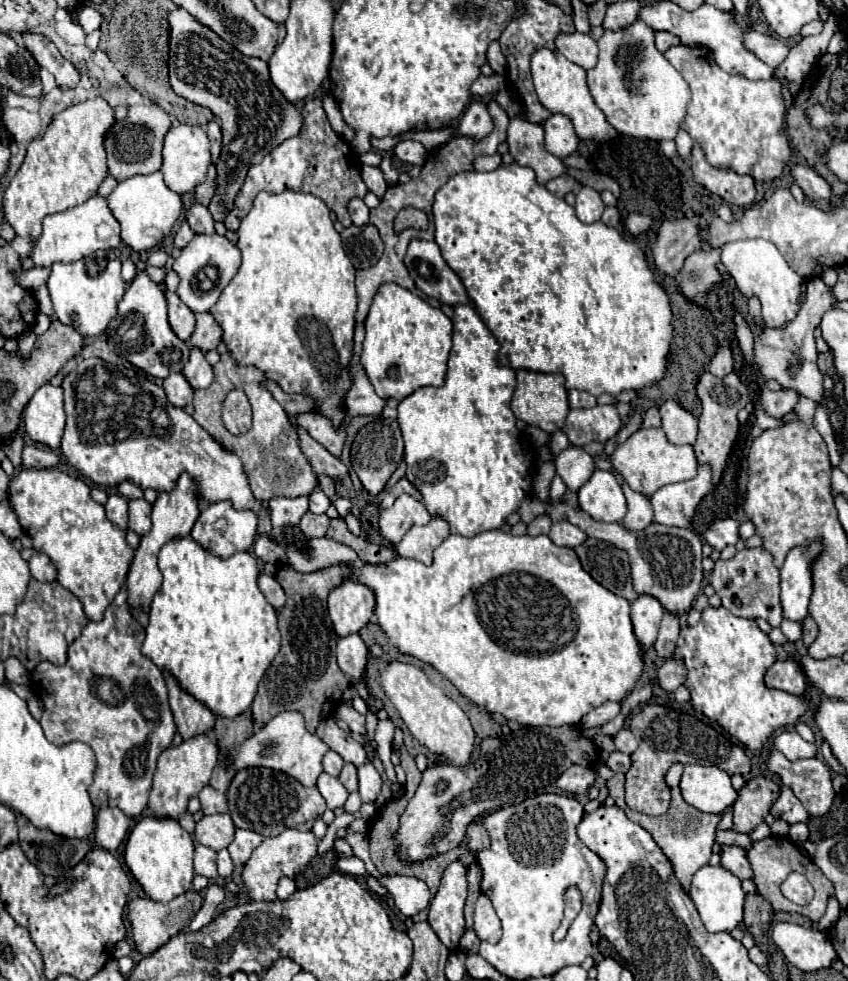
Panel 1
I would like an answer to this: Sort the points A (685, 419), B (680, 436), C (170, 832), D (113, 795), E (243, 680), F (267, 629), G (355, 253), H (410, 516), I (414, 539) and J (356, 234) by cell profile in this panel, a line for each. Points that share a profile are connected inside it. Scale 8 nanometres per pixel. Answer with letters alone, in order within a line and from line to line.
A B
C
D
E F
G J
H
I

